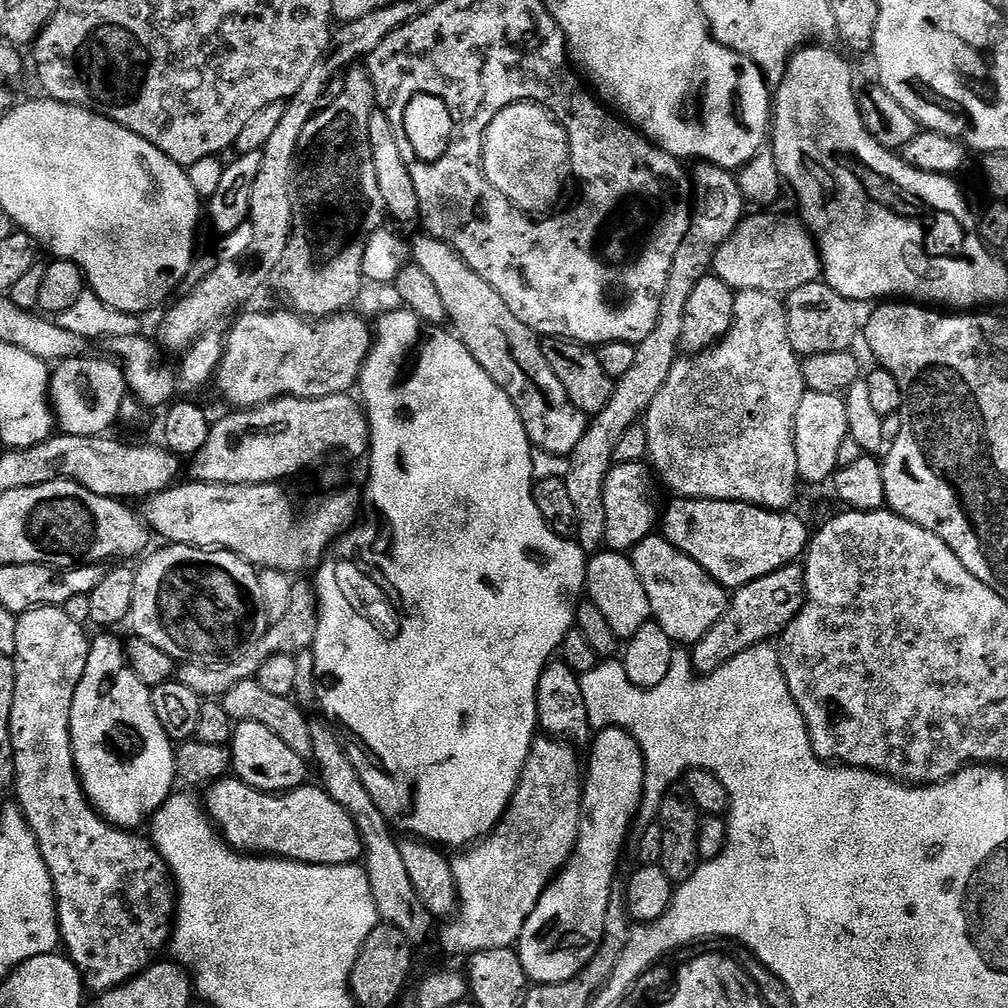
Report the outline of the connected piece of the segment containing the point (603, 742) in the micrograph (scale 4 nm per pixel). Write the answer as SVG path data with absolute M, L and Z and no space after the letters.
M609 726L595 733L591 741L592 753L586 756L586 775L584 782L584 810L580 817L580 836L576 848L567 864L556 873L555 880L549 884L542 898L534 906L530 918L518 941L518 951L526 974L536 982L568 980L594 958L598 942L602 938L602 922L606 922L606 906L610 906L610 894L618 878L616 867L620 864L620 851L628 840L632 819L644 800L644 751L636 736L626 727Z

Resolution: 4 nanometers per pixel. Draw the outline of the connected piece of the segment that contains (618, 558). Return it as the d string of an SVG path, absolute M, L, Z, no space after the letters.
M600 550L589 559L586 592L591 603L596 604L602 614L606 614L606 622L617 637L631 638L643 624L653 619L652 603L646 594L644 580L632 564L631 555L623 551Z

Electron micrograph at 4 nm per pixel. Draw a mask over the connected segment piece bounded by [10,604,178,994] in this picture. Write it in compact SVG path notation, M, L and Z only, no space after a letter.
M46 604L43 606L33 606L26 612L19 613L16 625L18 626L18 638L16 639L16 650L15 656L15 666L16 666L16 685L14 686L14 706L10 710L10 730L12 731L12 745L16 751L16 779L14 781L14 789L16 788L16 794L20 798L18 800L18 806L23 809L24 815L27 817L33 829L36 831L36 840L39 842L40 849L44 854L44 861L48 864L48 869L52 874L52 881L56 886L56 916L60 920L60 939L62 941L63 947L66 949L66 955L68 959L72 960L76 964L76 968L80 971L83 976L84 987L89 993L99 994L102 992L108 992L111 988L116 988L120 984L124 984L125 981L132 979L133 976L139 975L148 967L149 964L153 963L161 955L160 951L165 951L166 945L169 943L172 930L174 927L174 917L176 914L176 902L178 899L178 893L176 891L176 882L173 879L173 872L169 868L167 861L164 860L163 853L160 852L159 848L152 842L147 835L136 836L140 834L133 834L131 831L119 828L116 824L105 819L100 813L93 807L92 800L89 799L87 793L85 792L85 786L81 783L81 774L77 771L77 761L76 761L76 751L72 744L72 730L71 730L71 720L70 720L70 710L72 709L72 703L74 702L74 690L78 690L78 682L82 682L82 674L86 670L88 665L88 650L90 647L90 636L84 633L84 628L67 612L67 607L57 606L56 604Z

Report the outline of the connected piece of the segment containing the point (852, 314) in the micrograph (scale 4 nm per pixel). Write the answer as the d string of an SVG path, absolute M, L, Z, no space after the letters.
M815 282L800 286L793 292L787 293L786 311L788 313L788 333L797 353L812 355L815 352L829 352L830 350L851 349L852 339L863 333L866 328L866 312L863 312L861 301L843 296L837 288L827 282Z

